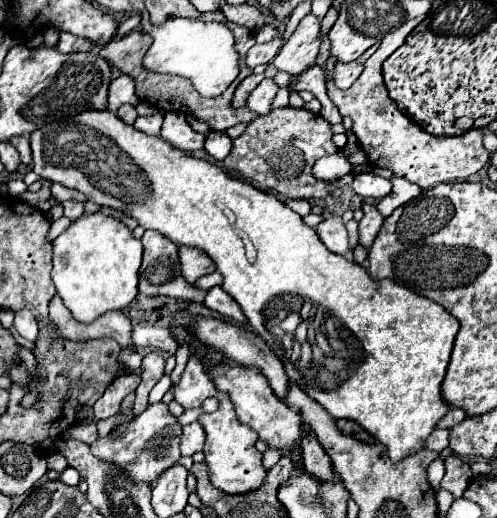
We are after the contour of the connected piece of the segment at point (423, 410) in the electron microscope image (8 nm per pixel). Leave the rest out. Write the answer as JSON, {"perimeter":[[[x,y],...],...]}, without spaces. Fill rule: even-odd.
{"perimeter":[[[86,111],[74,117],[74,121],[44,125],[30,135],[30,145],[32,167],[40,179],[78,189],[92,203],[118,209],[134,217],[140,227],[154,229],[172,243],[196,247],[210,255],[216,271],[222,275],[222,289],[240,305],[250,329],[270,345],[290,381],[318,401],[334,419],[344,417],[360,423],[386,445],[394,463],[426,447],[426,439],[450,411],[442,397],[442,381],[460,327],[458,319],[442,305],[416,295],[392,279],[374,281],[362,265],[330,253],[318,233],[274,195],[226,175],[204,159],[174,149],[160,137],[138,133],[110,111]],[[294,311],[302,317],[302,327],[298,327],[300,347],[294,347],[294,335],[280,327]],[[304,345],[314,349],[314,363],[308,363],[310,355]]]}

